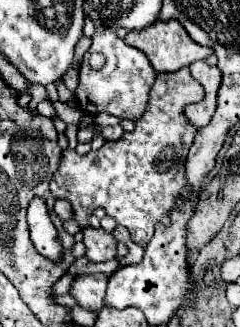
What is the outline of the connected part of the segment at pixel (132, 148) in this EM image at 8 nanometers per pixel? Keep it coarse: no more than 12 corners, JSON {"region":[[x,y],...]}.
{"region":[[159,73],[135,131],[51,179],[85,229],[103,207],[145,247],[189,199],[183,109],[203,87]]}

